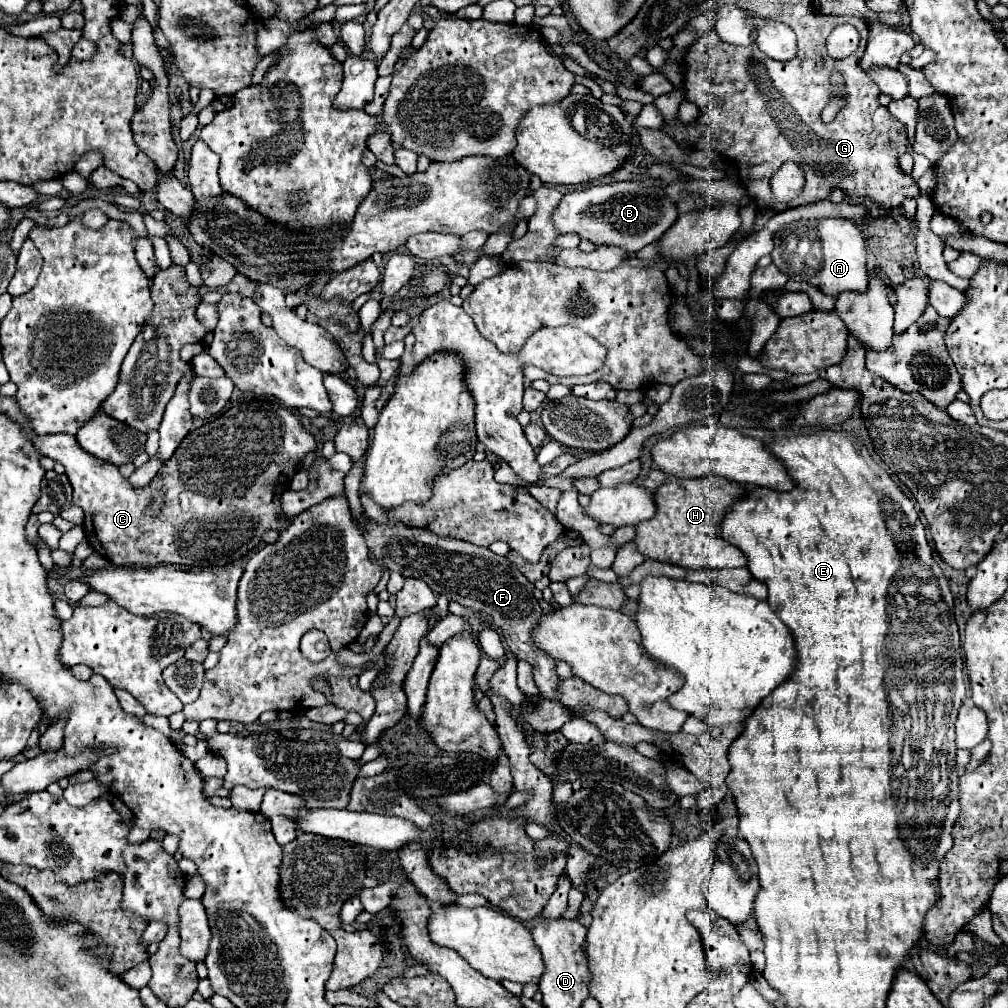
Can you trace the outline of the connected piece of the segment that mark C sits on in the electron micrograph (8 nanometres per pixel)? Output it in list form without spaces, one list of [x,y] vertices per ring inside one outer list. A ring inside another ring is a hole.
[[[254,398],[250,402],[234,404],[216,420],[192,430],[176,448],[174,456],[162,466],[156,478],[162,484],[160,488],[130,488],[128,478],[124,478],[114,464],[102,462],[96,456],[82,452],[82,446],[76,442],[76,436],[70,434],[38,436],[34,440],[44,456],[54,458],[66,468],[66,476],[74,488],[72,504],[84,510],[82,528],[90,546],[108,558],[114,566],[144,568],[158,564],[214,568],[244,558],[248,552],[258,548],[262,536],[268,530],[284,530],[290,526],[292,518],[286,518],[280,504],[282,494],[288,490],[290,480],[300,470],[304,456],[318,450],[316,438],[304,428],[300,418],[290,412],[290,408],[284,408],[284,404],[278,404],[274,398]],[[154,492],[164,492],[162,508],[156,514],[144,514],[146,504],[150,504],[154,498]]]

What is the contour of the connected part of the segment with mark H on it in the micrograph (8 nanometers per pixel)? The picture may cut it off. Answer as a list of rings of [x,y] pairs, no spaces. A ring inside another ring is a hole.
[[[718,476],[680,480],[670,478],[654,492],[658,512],[654,518],[636,524],[636,546],[652,560],[682,568],[744,568],[746,556],[722,538],[722,518],[746,494],[746,486]]]

